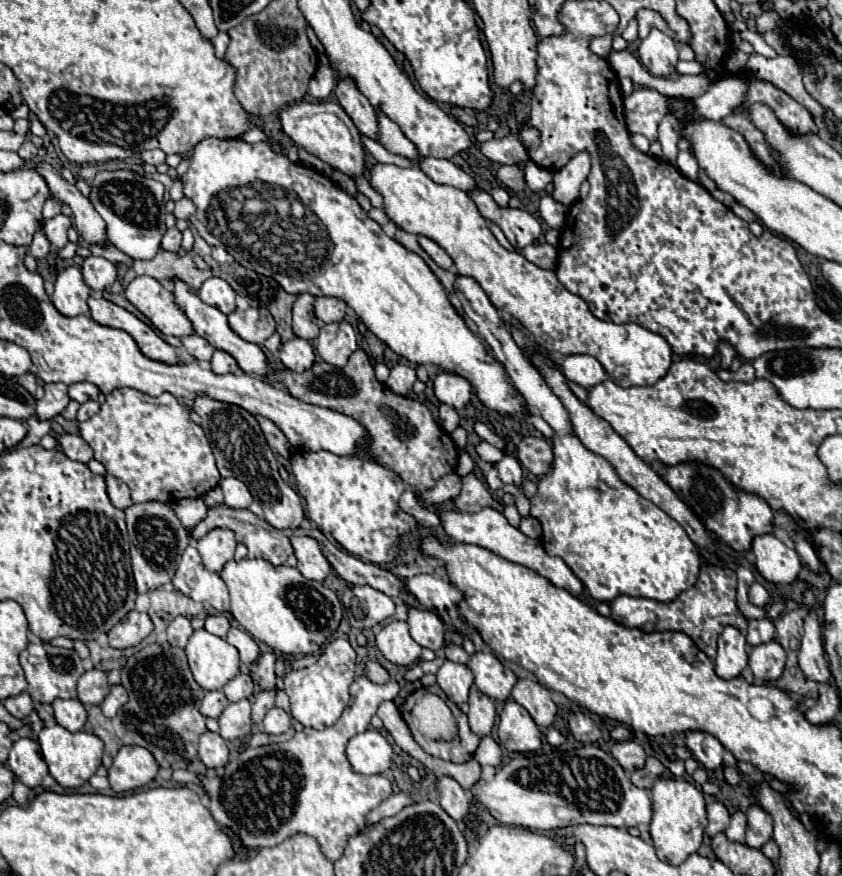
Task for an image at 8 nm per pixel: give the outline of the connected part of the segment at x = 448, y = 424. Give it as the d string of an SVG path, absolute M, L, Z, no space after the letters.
M441 404L441 406L439 406L439 418L441 418L443 428L445 428L447 432L453 432L453 430L459 426L459 416L457 416L455 408L451 408L451 406L447 406L447 404Z

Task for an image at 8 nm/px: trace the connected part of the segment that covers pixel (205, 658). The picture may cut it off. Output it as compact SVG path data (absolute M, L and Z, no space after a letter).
M205 628L197 630L189 638L185 654L191 672L203 690L221 690L239 674L237 648L219 636L209 634Z

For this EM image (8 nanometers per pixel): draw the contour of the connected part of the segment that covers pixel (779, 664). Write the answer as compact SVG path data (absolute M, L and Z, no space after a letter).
M775 640L753 646L749 652L749 668L753 676L763 684L779 680L785 668L785 662L787 662L787 654L781 648L781 644Z

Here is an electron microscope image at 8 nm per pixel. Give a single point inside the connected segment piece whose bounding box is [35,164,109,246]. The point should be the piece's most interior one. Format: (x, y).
(91, 227)

